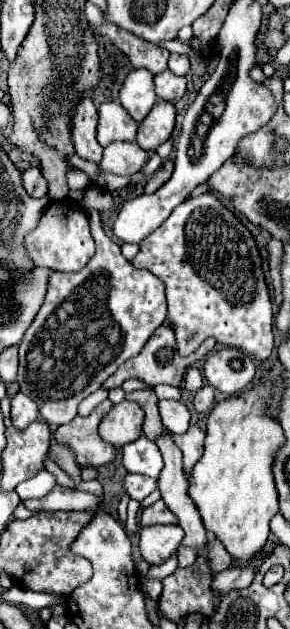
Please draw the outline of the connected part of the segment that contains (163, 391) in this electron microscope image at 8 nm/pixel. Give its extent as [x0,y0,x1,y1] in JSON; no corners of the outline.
[153,386,181,400]

